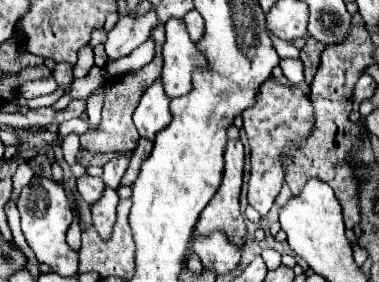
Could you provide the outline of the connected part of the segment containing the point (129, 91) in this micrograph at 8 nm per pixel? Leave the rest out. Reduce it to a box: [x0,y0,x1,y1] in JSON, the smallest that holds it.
[82,24,164,152]

